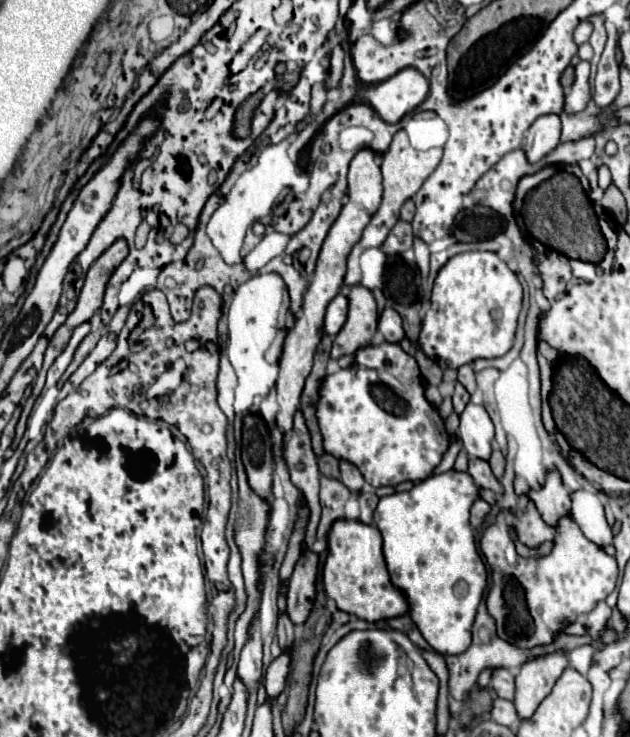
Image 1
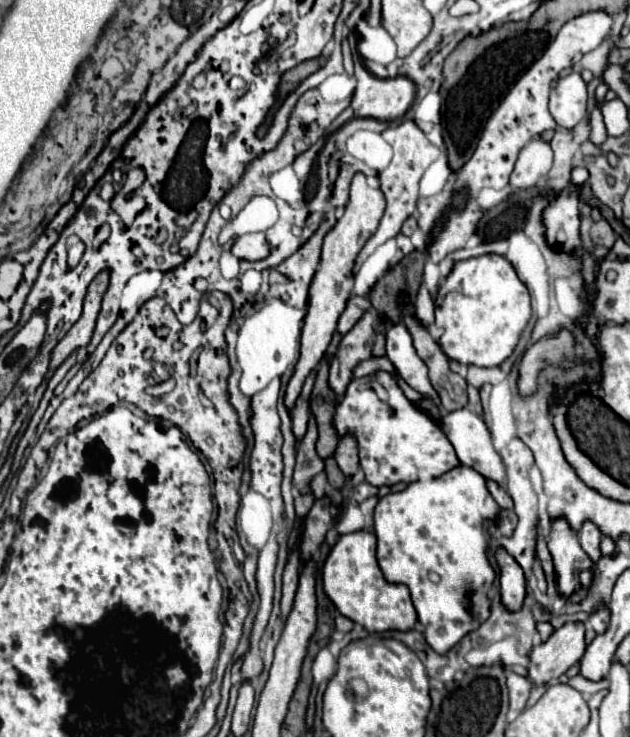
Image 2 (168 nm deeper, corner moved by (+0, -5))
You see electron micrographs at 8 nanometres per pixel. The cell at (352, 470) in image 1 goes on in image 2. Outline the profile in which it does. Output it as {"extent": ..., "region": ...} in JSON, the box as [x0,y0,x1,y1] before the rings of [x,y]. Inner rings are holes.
{"extent":[334,433,360,475],"region":[[[346,433],[344,437],[340,437],[334,459],[338,461],[338,467],[344,471],[344,475],[354,475],[360,467],[358,463],[358,445],[356,445],[356,437],[352,433]]]}

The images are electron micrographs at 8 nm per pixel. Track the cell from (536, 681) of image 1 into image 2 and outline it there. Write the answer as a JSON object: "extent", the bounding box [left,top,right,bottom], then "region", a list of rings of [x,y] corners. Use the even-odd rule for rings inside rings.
{"extent":[528,621,584,683],"region":[[[568,621],[556,629],[548,641],[540,643],[530,653],[528,679],[532,683],[550,683],[564,675],[584,655],[584,623]]]}

